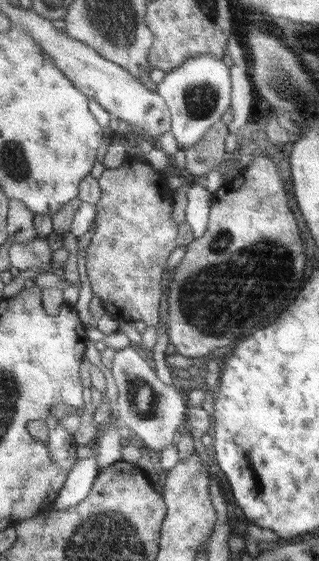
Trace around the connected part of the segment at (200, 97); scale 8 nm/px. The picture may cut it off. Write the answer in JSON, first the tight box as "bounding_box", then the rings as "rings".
{"bounding_box":[158,54,234,151],"rings":[[[213,54],[195,56],[189,58],[181,67],[173,68],[167,73],[158,85],[158,92],[172,109],[172,132],[179,147],[186,151],[187,148],[198,144],[232,109],[234,92],[232,71],[219,56]]]}

